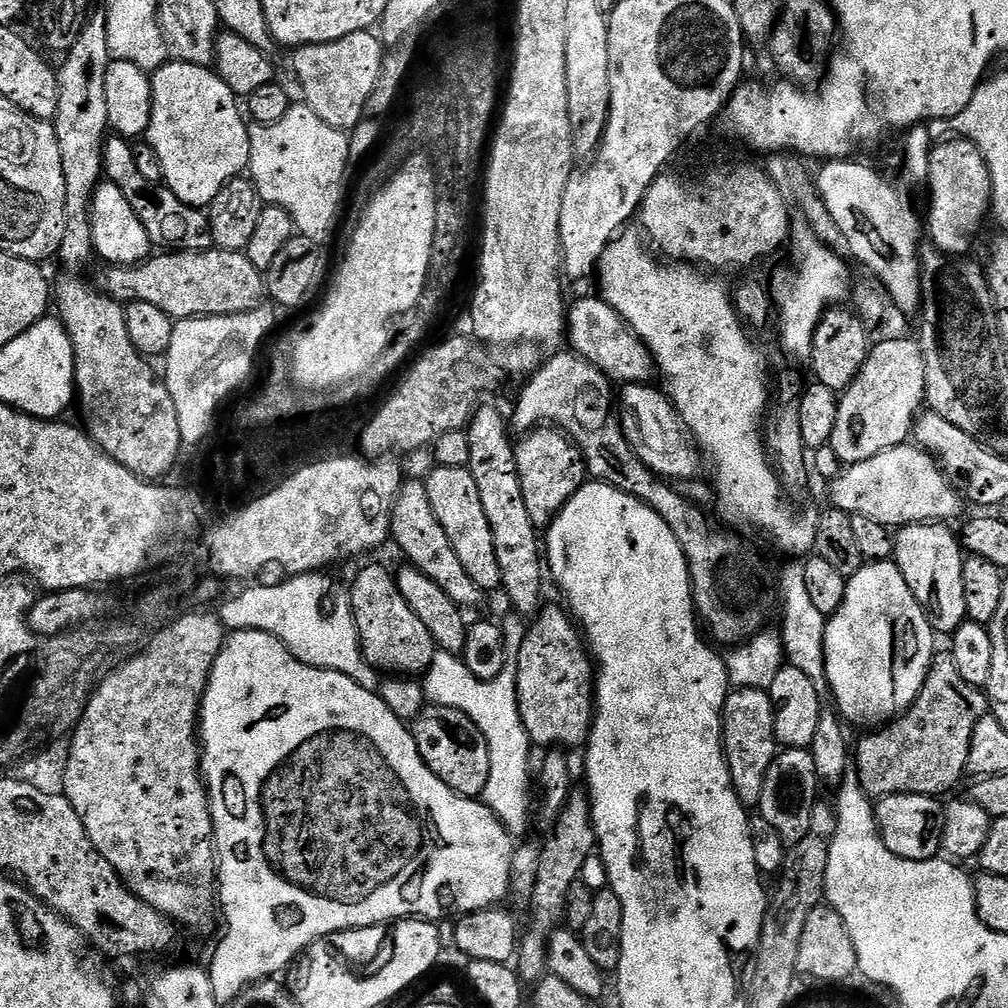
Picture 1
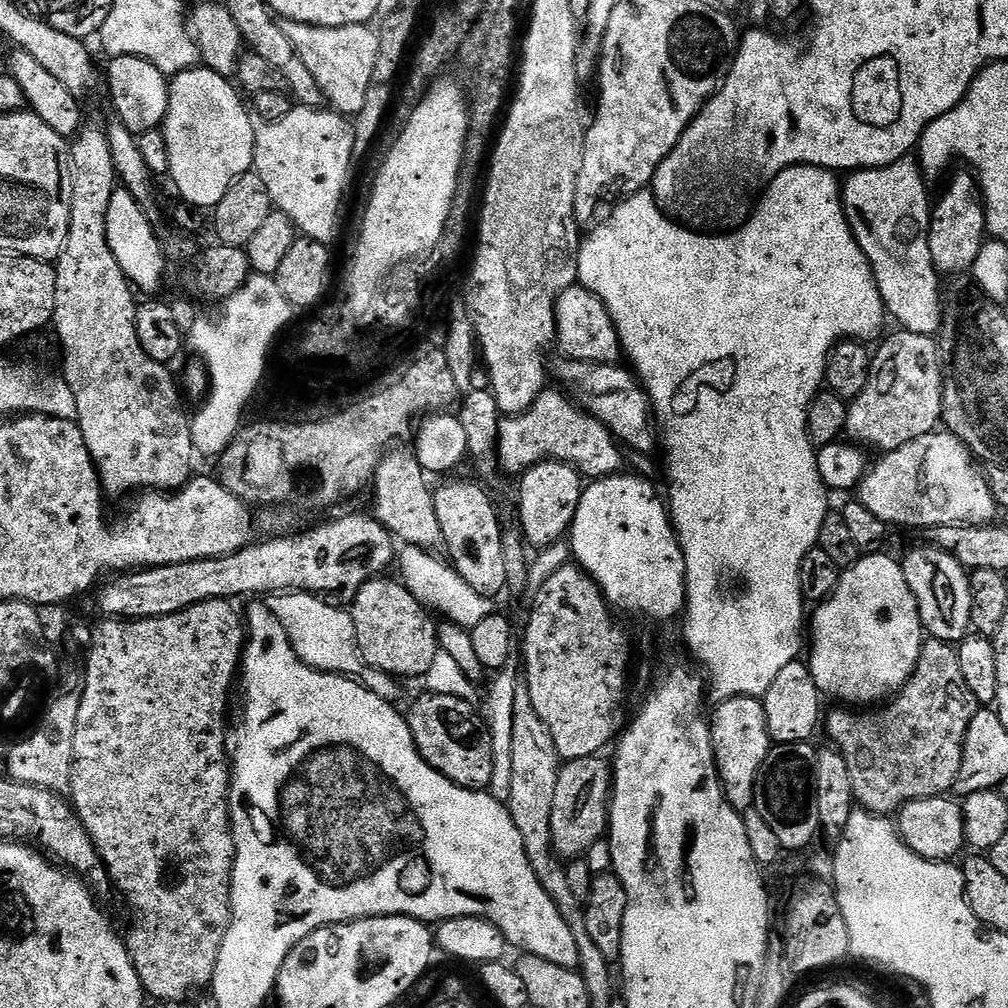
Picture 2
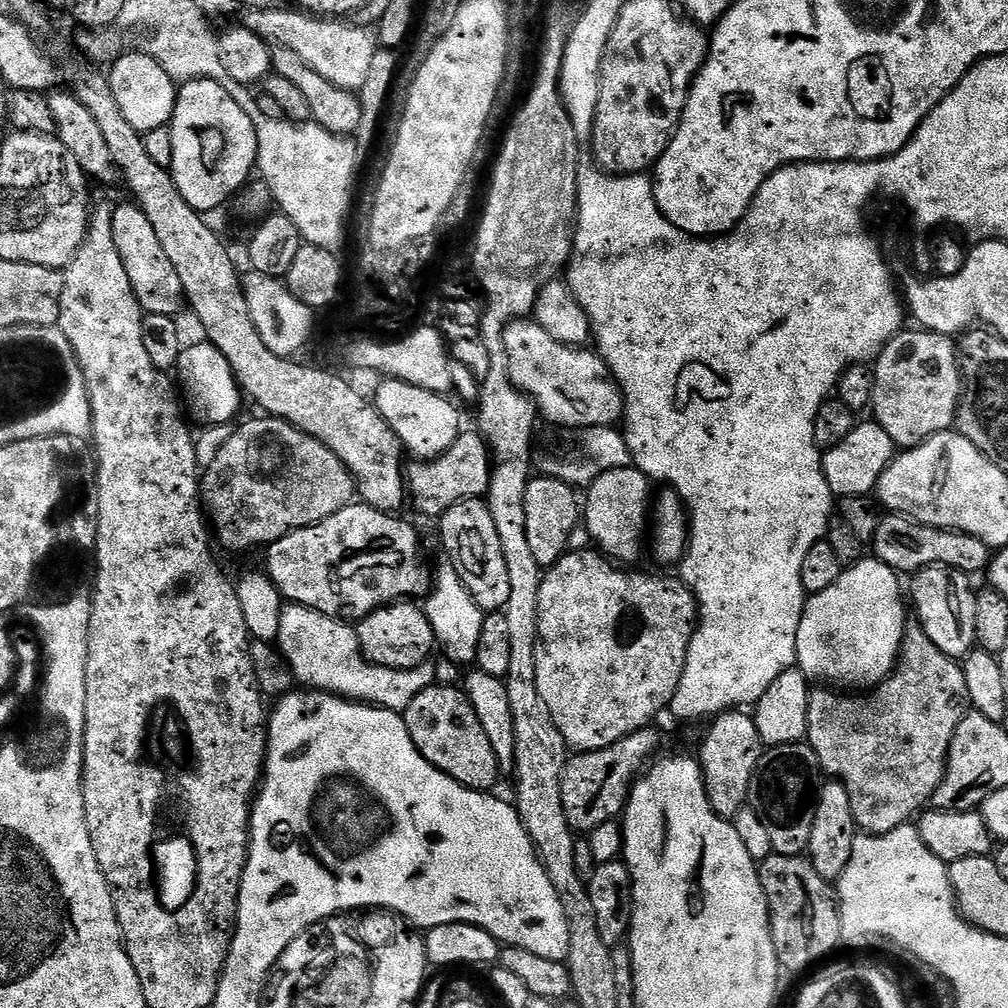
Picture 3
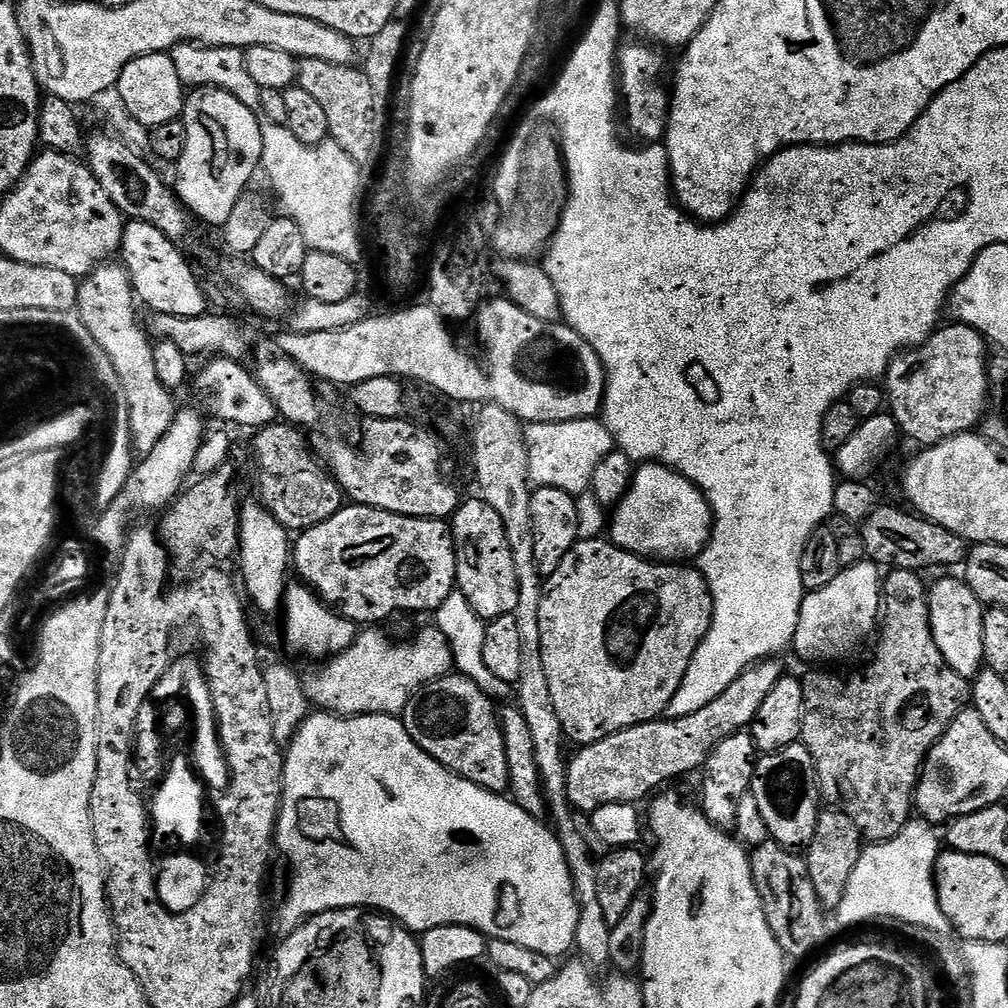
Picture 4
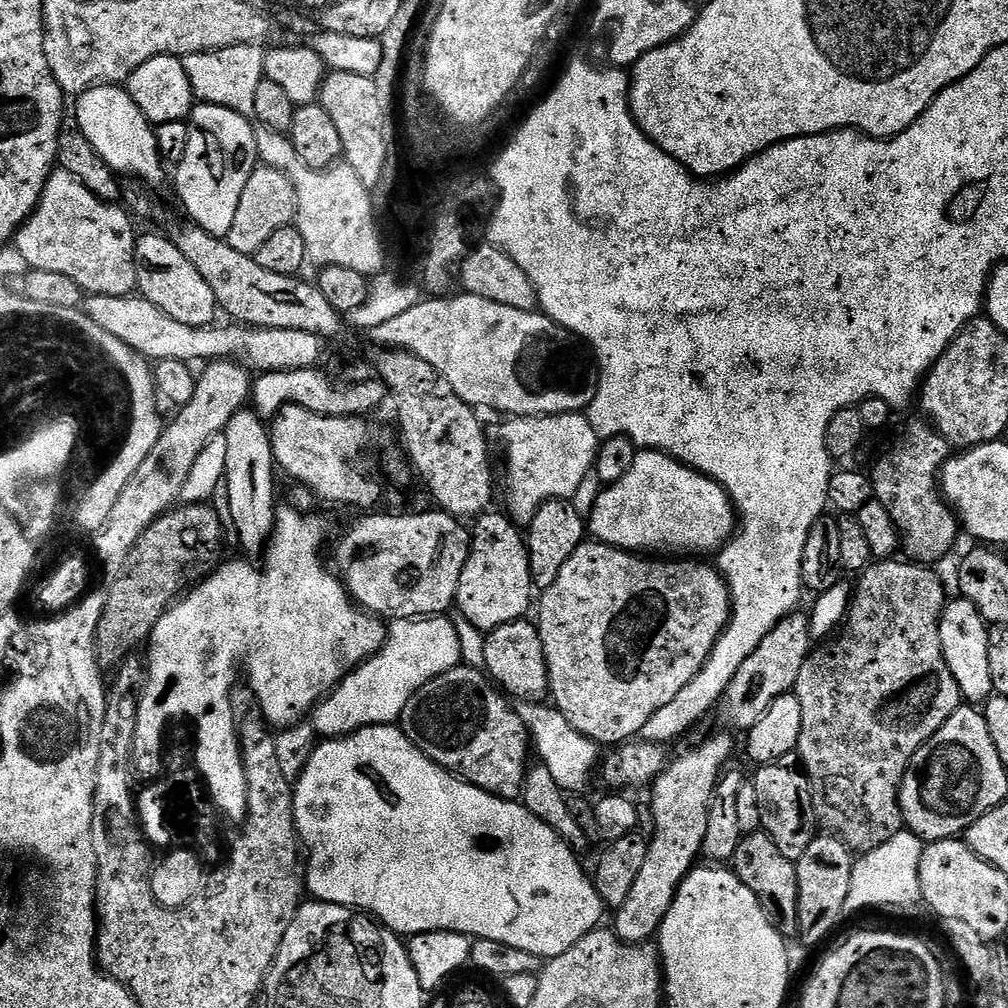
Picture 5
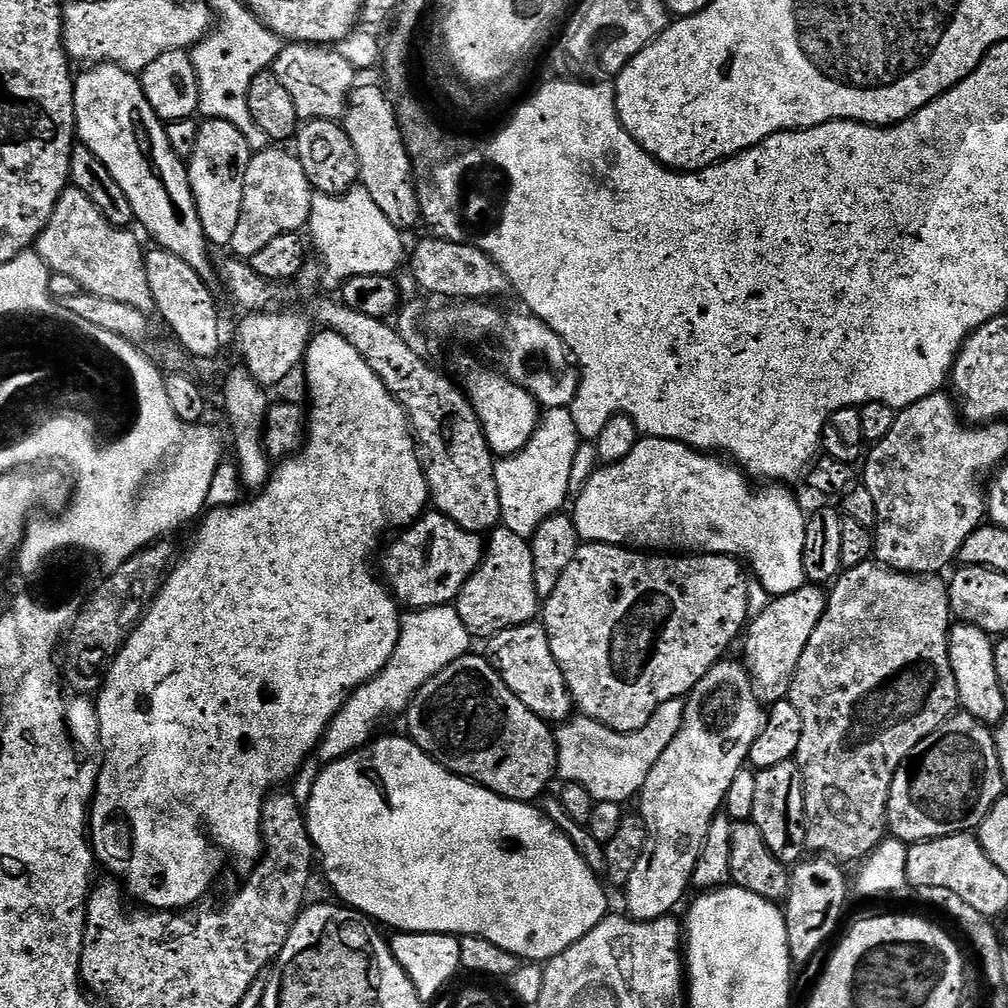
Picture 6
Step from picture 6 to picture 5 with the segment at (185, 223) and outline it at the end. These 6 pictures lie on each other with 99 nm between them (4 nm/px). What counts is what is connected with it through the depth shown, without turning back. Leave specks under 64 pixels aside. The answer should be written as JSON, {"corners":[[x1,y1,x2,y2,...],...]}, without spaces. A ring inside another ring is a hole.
{"corners":[[98,84,79,93,76,104,75,123,79,124,82,134,90,138,90,146,106,158,106,162,118,174,135,178,145,185,160,184,164,180,166,165,156,141,156,129,138,110,134,98,127,87,114,84]]}

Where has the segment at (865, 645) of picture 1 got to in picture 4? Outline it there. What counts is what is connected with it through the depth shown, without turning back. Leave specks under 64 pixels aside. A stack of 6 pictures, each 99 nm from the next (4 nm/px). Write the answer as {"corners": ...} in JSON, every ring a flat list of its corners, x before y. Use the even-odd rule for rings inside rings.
{"corners":[[871,562,855,564,849,568,841,568,838,578,830,582,830,586,822,586,822,590,807,593,800,607,798,630,792,639,792,648,812,666,824,666,827,660,844,660,852,656,864,644,868,635,877,631,882,619,882,572]]}

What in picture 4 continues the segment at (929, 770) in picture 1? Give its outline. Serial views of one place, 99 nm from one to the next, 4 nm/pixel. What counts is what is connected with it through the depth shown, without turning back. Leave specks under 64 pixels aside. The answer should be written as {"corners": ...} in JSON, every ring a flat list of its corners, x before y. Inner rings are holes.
{"corners":[[897,568,889,571,882,580,882,619,878,625,878,637,880,645,876,648,876,657,872,660,869,668,864,668,861,672,856,672,853,676,835,676,828,670,812,670,808,677,803,677,804,685,804,725,800,731,800,740,810,750,810,754,816,763,816,776,820,780,820,794,829,805,835,806,839,811,846,813,850,822,858,826,861,837,868,842,883,842,892,840,901,830,907,826,909,820,914,816,914,801,916,799,916,784,920,781,920,772,924,769,924,760,928,757,928,752,940,741,944,731,954,722,954,718,963,712,966,701,970,696,969,681,963,680,942,658,942,650,934,642,934,634,930,626,930,606,928,605,929,585,924,584,925,577,919,572,902,570]]}

